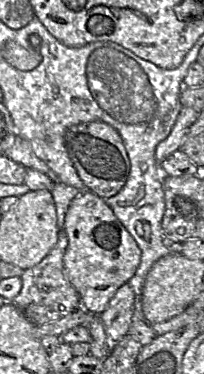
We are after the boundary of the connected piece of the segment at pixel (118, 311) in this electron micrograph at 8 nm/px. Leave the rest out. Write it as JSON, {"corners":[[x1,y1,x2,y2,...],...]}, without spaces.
{"corners":[[127,282,117,290,100,315,109,340,109,352,125,335,129,334,129,327,134,319,134,307,134,286]]}

